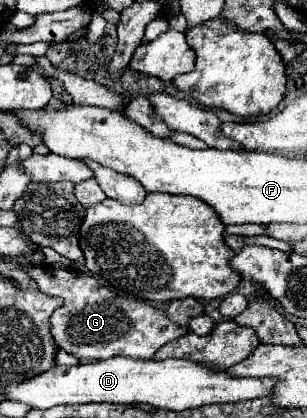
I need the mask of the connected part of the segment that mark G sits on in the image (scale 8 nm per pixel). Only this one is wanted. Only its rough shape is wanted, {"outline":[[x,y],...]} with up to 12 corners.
{"outline":[[21,265],[65,303],[49,317],[77,359],[151,359],[187,333],[163,309],[77,269]]}

